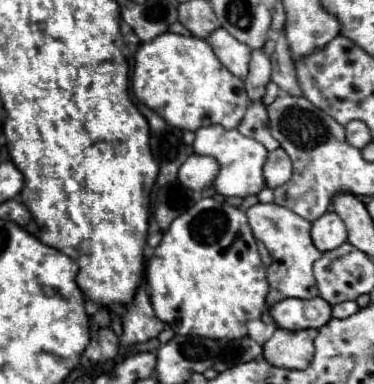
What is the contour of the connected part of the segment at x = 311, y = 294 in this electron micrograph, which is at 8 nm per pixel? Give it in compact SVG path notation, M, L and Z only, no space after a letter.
M254 204L246 210L248 216L248 224L252 228L252 234L256 236L256 240L260 240L270 256L274 258L272 264L268 266L268 284L270 284L270 292L266 296L266 312L262 314L262 322L264 324L274 324L272 316L270 316L270 308L286 298L316 298L318 296L318 288L316 288L316 280L312 274L312 264L322 256L322 252L316 250L316 246L312 244L310 238L310 228L312 224L300 216L296 216L294 212L290 212L284 206L278 204Z

